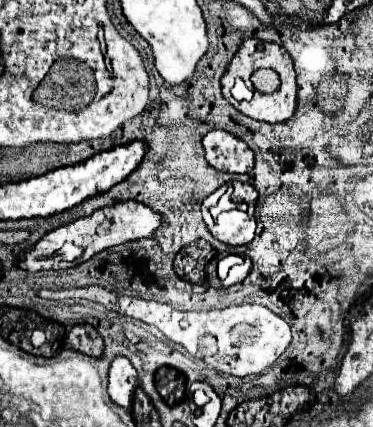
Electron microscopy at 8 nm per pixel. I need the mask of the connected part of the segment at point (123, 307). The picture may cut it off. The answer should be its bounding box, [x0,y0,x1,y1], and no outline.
[40,285,292,377]

